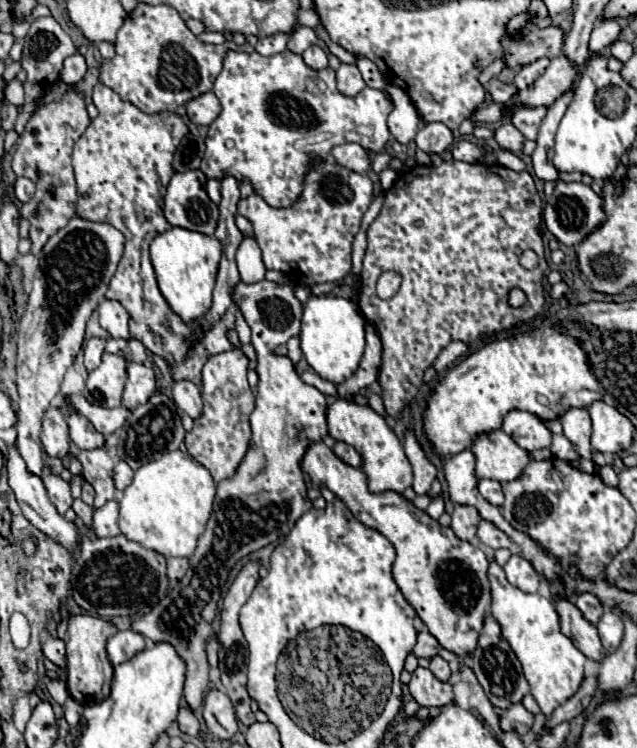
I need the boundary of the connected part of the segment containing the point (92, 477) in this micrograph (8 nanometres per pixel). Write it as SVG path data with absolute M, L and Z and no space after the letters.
M93 448L93 450L81 450L79 452L79 462L83 464L83 478L95 488L95 508L103 506L107 500L115 498L115 486L113 486L113 468L115 460L111 454L103 448Z

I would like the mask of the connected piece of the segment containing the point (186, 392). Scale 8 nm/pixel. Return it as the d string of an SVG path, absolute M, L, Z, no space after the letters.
M181 380L181 382L173 384L173 400L175 400L177 408L181 408L191 418L197 418L199 412L203 410L199 386L189 380Z

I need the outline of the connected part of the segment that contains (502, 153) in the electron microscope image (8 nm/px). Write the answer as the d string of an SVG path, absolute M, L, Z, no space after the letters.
M499 149L495 152L497 155L498 163L507 168L511 168L517 172L526 169L526 165L522 159L507 150Z

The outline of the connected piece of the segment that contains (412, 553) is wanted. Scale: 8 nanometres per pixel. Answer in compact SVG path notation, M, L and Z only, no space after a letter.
M313 442L303 458L301 470L315 486L327 486L341 498L353 516L369 528L379 530L397 550L393 576L407 602L417 610L437 642L457 658L473 654L491 610L491 582L487 576L489 558L477 546L459 540L451 528L443 528L437 520L417 510L401 494L373 494L367 488L367 478L359 468L343 464L323 442Z

